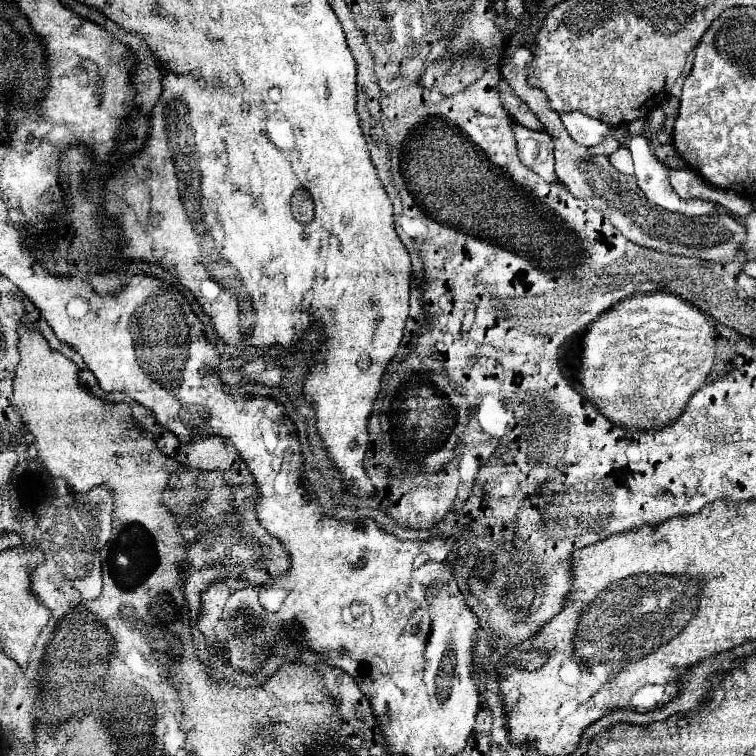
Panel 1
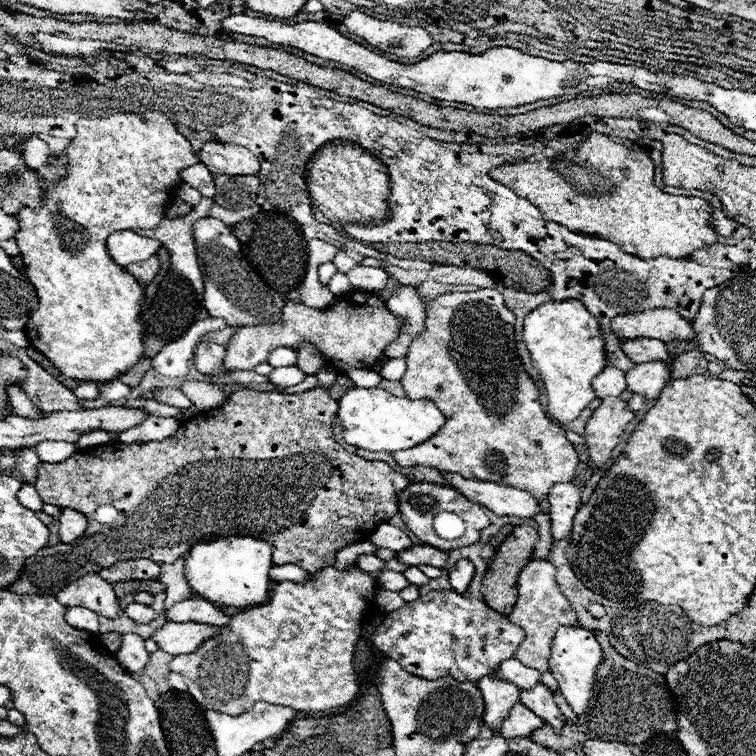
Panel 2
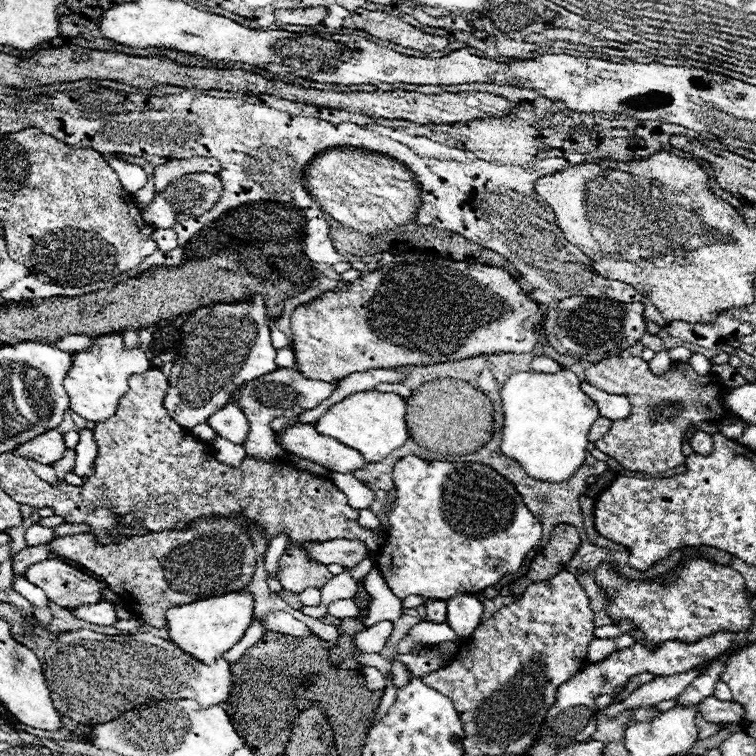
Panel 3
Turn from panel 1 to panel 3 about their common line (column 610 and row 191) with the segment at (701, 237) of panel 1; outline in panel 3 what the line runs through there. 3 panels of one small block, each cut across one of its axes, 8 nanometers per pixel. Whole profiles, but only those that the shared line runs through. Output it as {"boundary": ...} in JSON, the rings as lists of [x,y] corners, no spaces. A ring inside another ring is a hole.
{"boundary":[[[196,172],[176,178],[166,188],[166,200],[176,212],[202,216],[216,206],[222,196],[222,180],[216,174]]]}

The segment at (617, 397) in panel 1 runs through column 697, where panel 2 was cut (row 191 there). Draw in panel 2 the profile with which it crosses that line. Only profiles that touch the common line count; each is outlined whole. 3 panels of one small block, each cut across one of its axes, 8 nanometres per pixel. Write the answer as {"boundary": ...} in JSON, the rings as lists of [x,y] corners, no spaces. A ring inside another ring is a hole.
{"boundary":[[[332,140],[318,148],[306,164],[306,190],[310,194],[310,204],[320,214],[314,214],[320,222],[342,226],[342,224],[376,224],[386,222],[392,212],[388,206],[390,196],[390,174],[388,166],[358,146],[352,140]]]}

